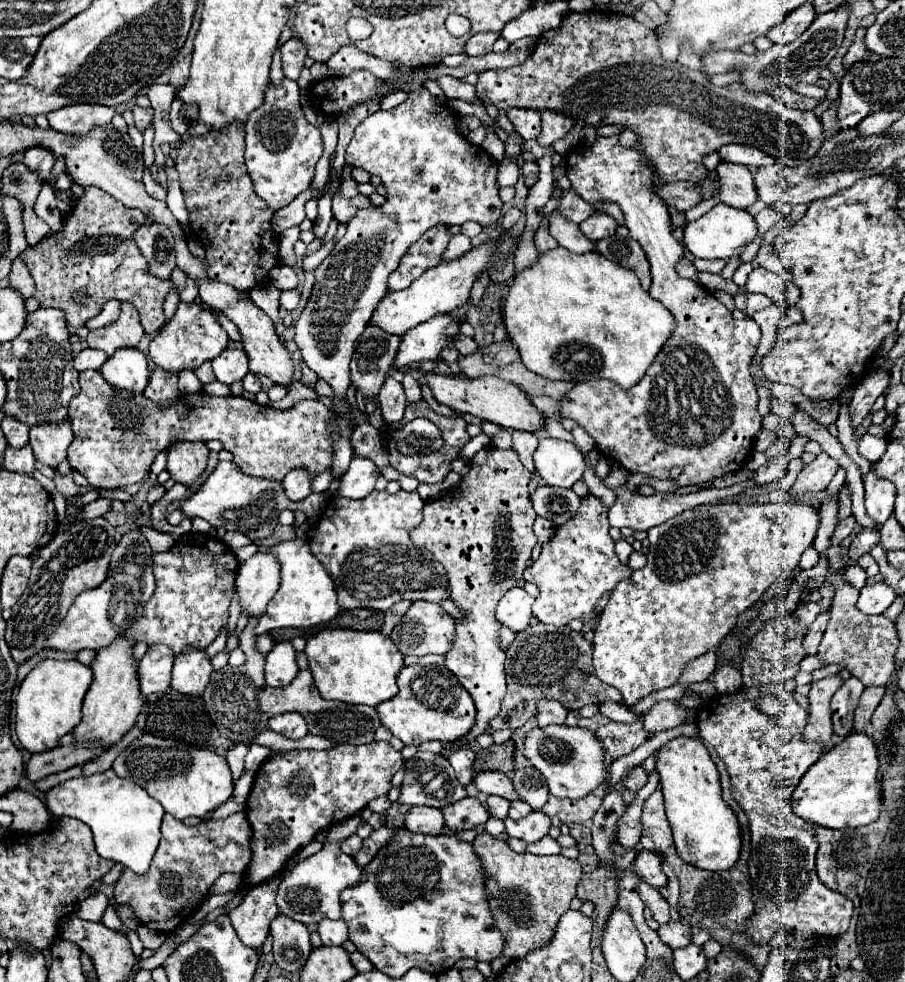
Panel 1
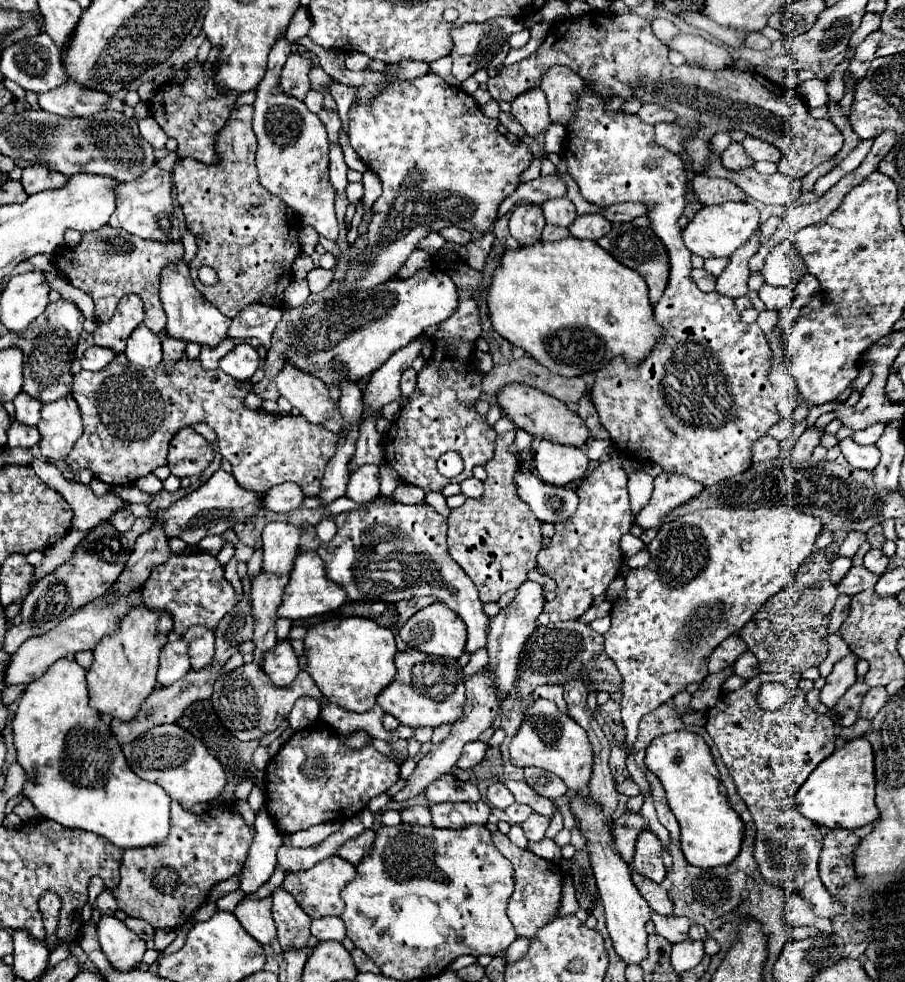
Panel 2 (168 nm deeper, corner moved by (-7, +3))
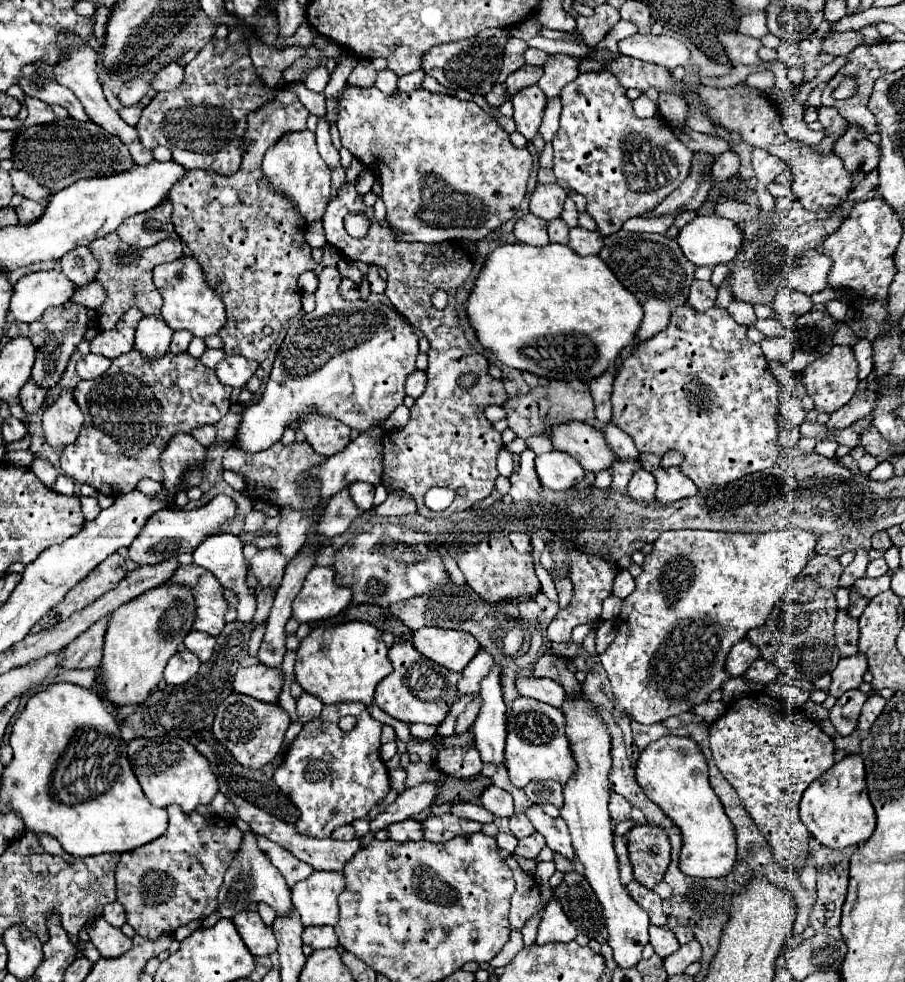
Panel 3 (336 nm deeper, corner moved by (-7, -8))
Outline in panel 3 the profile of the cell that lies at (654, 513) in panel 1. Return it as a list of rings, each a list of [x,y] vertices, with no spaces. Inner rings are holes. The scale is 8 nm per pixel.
[[[658,468],[658,502],[668,504],[672,500],[692,496],[696,494],[696,490],[698,488],[692,484],[692,480],[688,480],[688,476],[680,472],[680,468]]]

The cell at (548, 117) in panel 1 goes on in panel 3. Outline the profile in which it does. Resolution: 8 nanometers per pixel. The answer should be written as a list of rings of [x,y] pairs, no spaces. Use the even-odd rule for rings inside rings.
[[[568,54],[548,56],[544,64],[544,74],[538,80],[538,86],[544,90],[548,98],[560,96],[560,90],[580,74],[578,64],[580,64],[580,58],[576,56],[568,56]]]

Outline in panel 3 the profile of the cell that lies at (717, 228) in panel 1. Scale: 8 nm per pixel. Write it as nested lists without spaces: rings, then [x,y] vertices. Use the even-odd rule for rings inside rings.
[[[718,214],[696,216],[680,228],[676,240],[692,264],[712,268],[732,262],[742,246],[742,230]]]

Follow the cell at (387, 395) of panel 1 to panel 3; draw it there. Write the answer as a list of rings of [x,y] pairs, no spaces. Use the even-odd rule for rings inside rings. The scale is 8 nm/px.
[[[416,370],[414,374],[408,376],[406,380],[406,394],[412,396],[412,398],[418,398],[426,388],[426,372],[422,370]]]

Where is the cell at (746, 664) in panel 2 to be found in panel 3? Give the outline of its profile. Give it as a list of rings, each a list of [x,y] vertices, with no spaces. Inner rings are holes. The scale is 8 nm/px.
[[[758,658],[758,660],[752,664],[752,668],[750,668],[744,676],[746,676],[748,680],[752,680],[752,682],[768,684],[768,682],[772,682],[772,680],[778,676],[778,670],[776,670],[774,664],[770,664],[770,662]]]

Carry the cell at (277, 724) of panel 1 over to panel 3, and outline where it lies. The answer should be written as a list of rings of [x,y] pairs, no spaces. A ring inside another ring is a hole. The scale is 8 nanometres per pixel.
[[[302,692],[302,696],[298,698],[298,702],[296,702],[296,714],[298,714],[298,720],[302,722],[302,724],[306,724],[308,720],[314,720],[314,718],[318,718],[320,716],[320,712],[322,712],[322,700],[318,698],[318,696],[312,696],[312,694],[308,694],[308,692]]]

